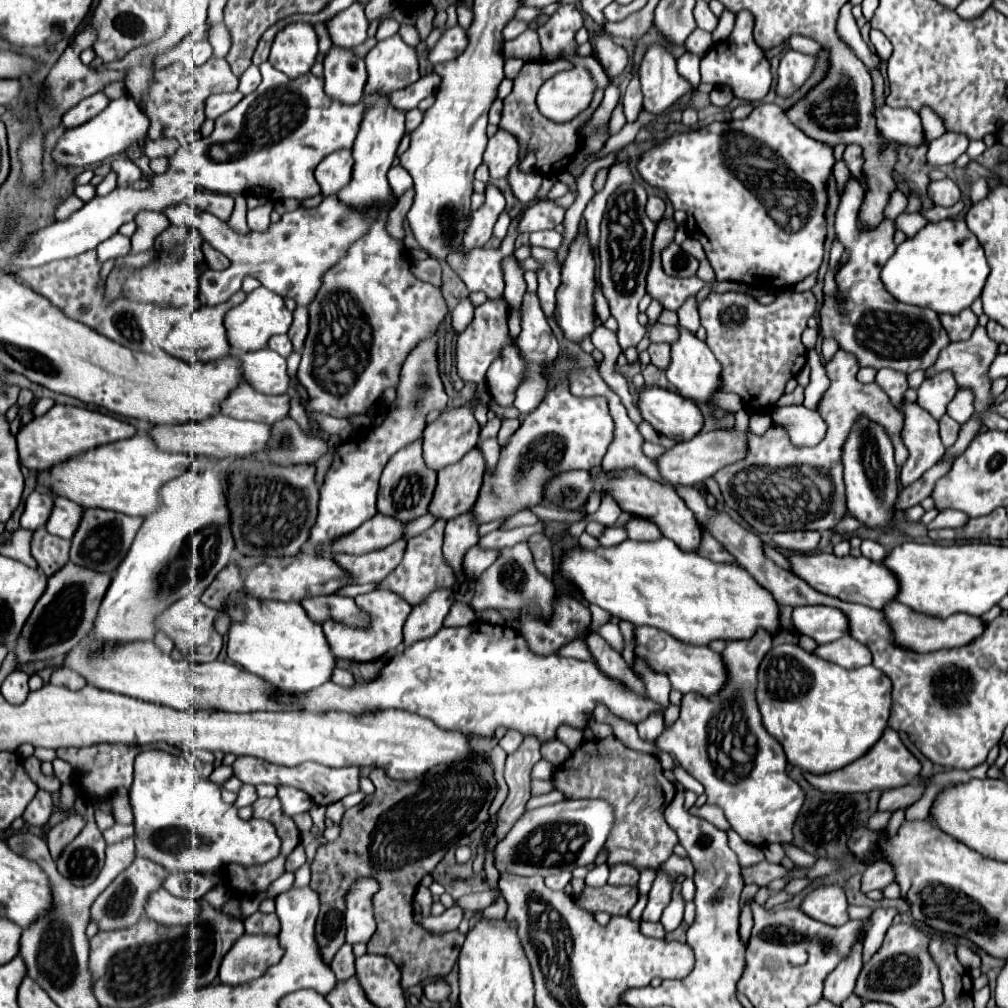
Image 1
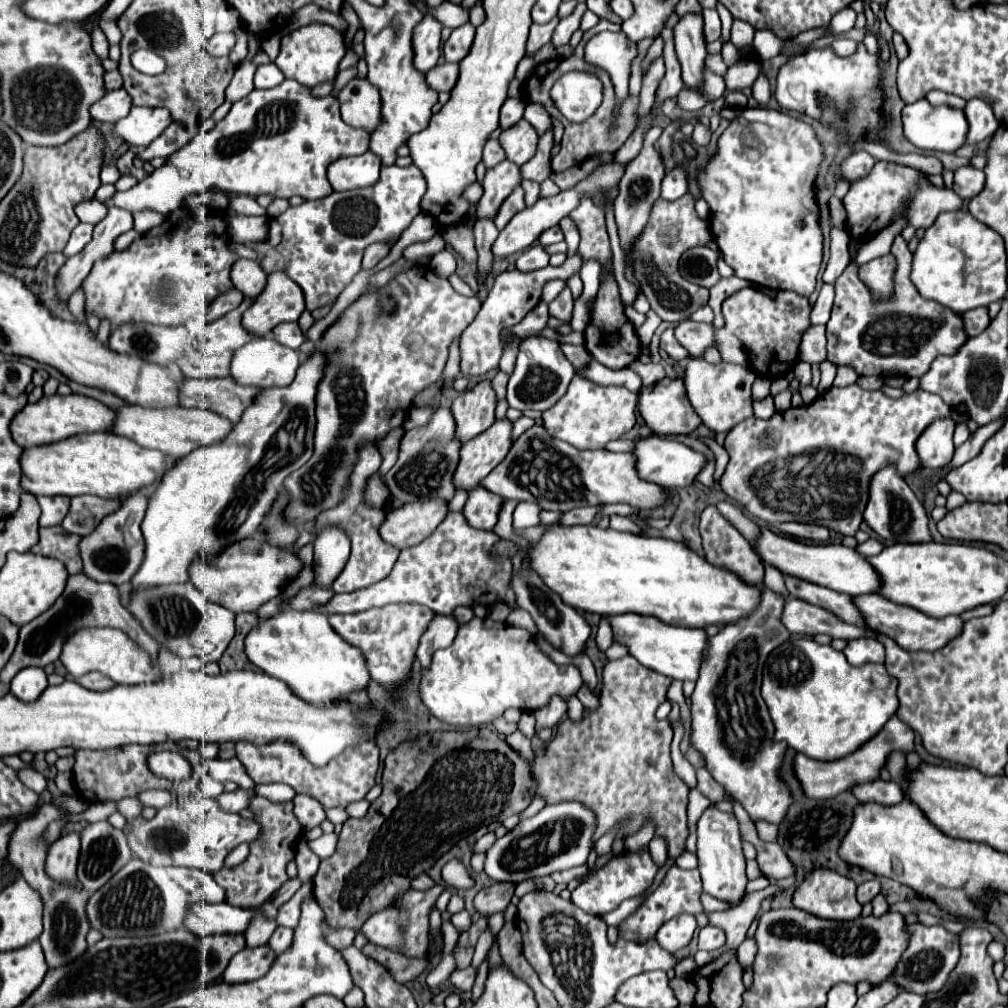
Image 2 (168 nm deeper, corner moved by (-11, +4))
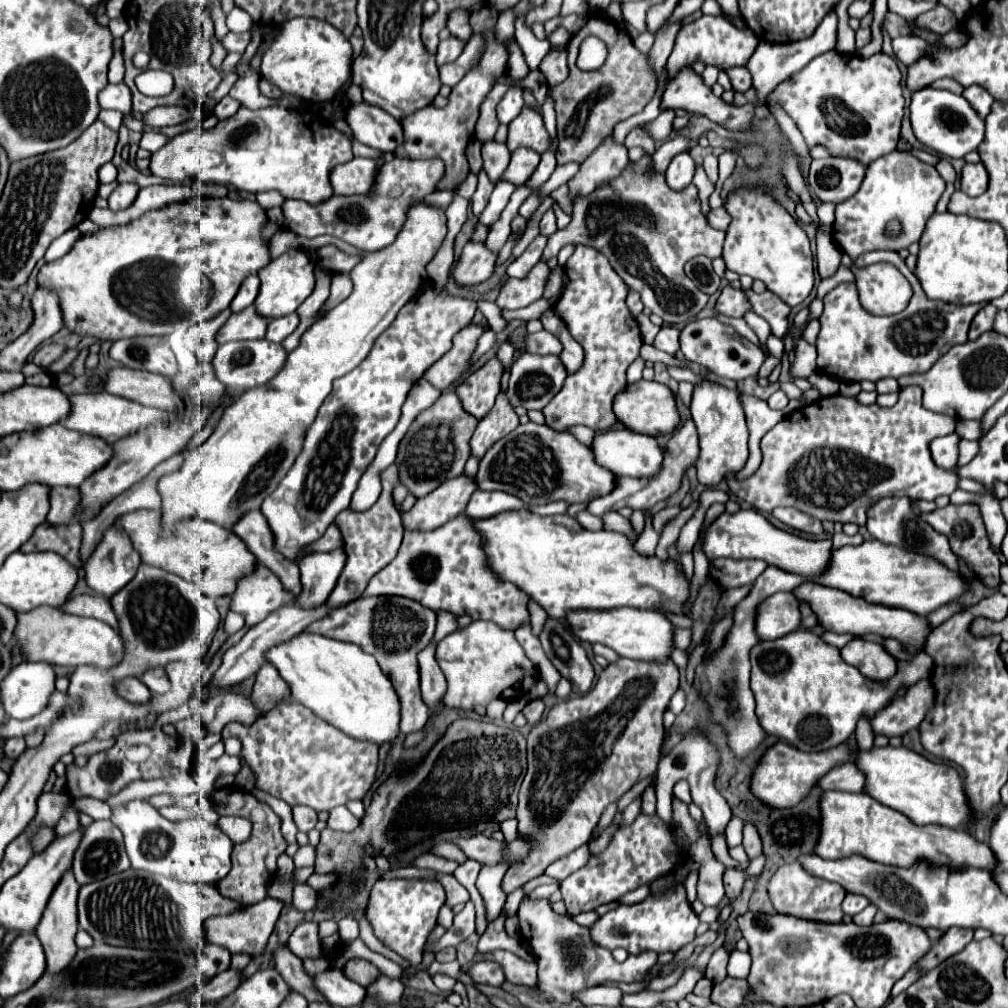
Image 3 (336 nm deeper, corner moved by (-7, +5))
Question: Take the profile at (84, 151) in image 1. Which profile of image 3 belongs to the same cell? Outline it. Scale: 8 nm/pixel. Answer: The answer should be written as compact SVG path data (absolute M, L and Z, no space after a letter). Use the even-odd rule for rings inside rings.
M156 107L144 115L144 123L148 123L150 127L180 125L190 119L192 119L192 113L184 107Z

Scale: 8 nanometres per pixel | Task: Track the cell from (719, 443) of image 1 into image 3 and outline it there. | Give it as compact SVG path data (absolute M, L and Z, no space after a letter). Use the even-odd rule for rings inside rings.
M608 429L602 433L594 435L592 441L592 451L594 459L604 465L604 469L612 471L614 475L628 475L628 477L652 477L660 471L662 467L662 447L654 437L642 435L642 433L632 433L628 429Z

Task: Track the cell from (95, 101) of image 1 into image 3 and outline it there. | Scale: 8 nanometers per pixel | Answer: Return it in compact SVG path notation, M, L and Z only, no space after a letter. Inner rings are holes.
M110 83L100 91L98 101L102 109L116 109L120 113L132 111L132 93L126 83L116 83L116 85Z

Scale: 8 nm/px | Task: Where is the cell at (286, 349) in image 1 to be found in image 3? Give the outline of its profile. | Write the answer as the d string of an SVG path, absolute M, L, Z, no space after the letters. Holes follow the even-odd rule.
M292 313L292 315L284 315L284 317L278 317L278 319L272 319L268 323L268 333L266 333L266 339L268 341L274 341L274 343L282 343L296 327L298 327L300 319L298 319L298 313Z

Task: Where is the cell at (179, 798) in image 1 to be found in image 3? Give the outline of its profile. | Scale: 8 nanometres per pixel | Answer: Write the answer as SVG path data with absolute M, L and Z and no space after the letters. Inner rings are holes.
M130 801L114 807L110 821L124 833L126 853L134 869L152 871L184 883L204 885L216 885L230 871L232 841L218 829L218 825L210 825L200 817L188 817L174 823L162 817L152 805L146 805L144 801Z

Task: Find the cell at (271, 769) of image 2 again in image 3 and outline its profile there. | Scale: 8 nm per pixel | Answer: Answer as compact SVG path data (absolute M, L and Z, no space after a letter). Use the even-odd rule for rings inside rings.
M296 701L278 703L256 719L252 727L228 723L222 731L222 739L228 737L242 741L242 757L256 777L256 787L292 807L306 805L314 811L330 811L338 805L346 805L350 799L364 799L376 781L378 745L344 735Z

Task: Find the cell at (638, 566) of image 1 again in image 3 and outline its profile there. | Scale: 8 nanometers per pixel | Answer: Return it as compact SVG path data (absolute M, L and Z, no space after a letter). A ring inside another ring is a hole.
M526 509L504 511L488 519L472 519L480 537L484 537L486 563L498 579L510 581L528 593L552 619L564 619L568 609L614 609L614 607L636 607L636 609L666 609L672 613L684 613L684 601L690 595L690 583L684 573L676 571L672 561L662 563L656 557L642 557L634 551L632 543L622 533L612 531L588 531L570 515L544 517Z

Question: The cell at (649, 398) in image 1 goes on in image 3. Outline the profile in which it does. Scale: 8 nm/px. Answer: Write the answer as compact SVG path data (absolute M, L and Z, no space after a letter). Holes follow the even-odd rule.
M640 379L638 383L626 385L626 389L620 391L620 395L616 395L612 409L614 409L616 419L626 429L636 431L636 433L646 433L646 435L652 435L652 437L672 433L680 423L680 415L678 415L672 391L666 385L656 383L656 381Z

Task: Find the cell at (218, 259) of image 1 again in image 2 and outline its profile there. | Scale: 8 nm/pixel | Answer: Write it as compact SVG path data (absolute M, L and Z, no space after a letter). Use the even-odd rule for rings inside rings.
M244 258L236 260L232 264L230 276L232 276L232 282L236 284L236 288L244 296L250 296L250 298L256 298L264 290L264 286L266 286L264 270L256 262L252 262L252 260L244 260Z

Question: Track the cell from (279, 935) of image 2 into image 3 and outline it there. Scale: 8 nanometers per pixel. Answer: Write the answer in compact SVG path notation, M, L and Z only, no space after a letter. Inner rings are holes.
M280 947L274 953L274 961L276 961L276 969L282 975L282 979L298 993L302 993L308 1001L324 1001L326 999L320 995L320 991L316 991L310 975L304 973L302 961L288 949L288 947Z

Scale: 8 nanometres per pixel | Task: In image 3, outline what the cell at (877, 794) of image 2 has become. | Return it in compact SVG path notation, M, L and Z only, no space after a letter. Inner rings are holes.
M842 763L840 767L832 767L828 775L820 777L820 789L848 791L848 793L864 793L864 775L854 767L854 763Z

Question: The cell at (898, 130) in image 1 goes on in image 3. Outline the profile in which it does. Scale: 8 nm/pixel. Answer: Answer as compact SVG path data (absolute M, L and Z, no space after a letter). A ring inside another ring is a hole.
M924 87L916 91L910 103L910 119L914 135L938 155L948 159L960 159L966 153L976 151L984 139L984 119L980 119L962 95L954 95L944 89Z

